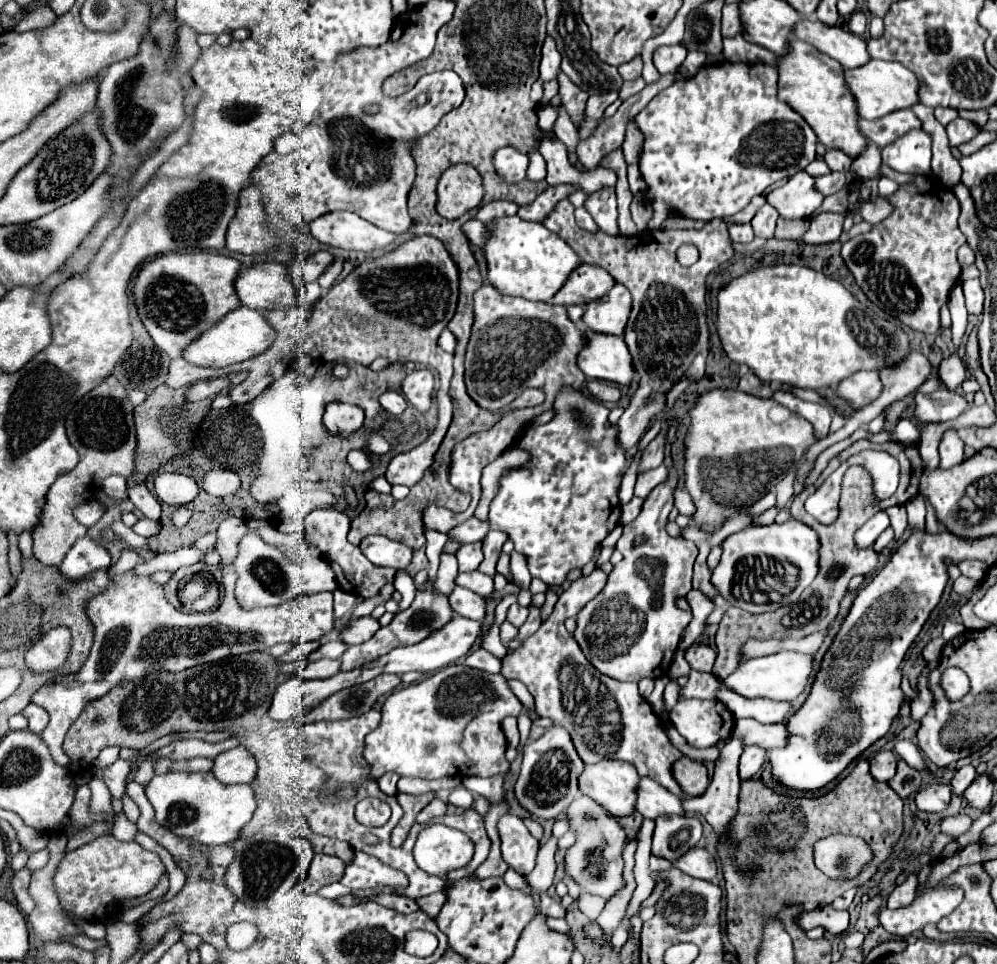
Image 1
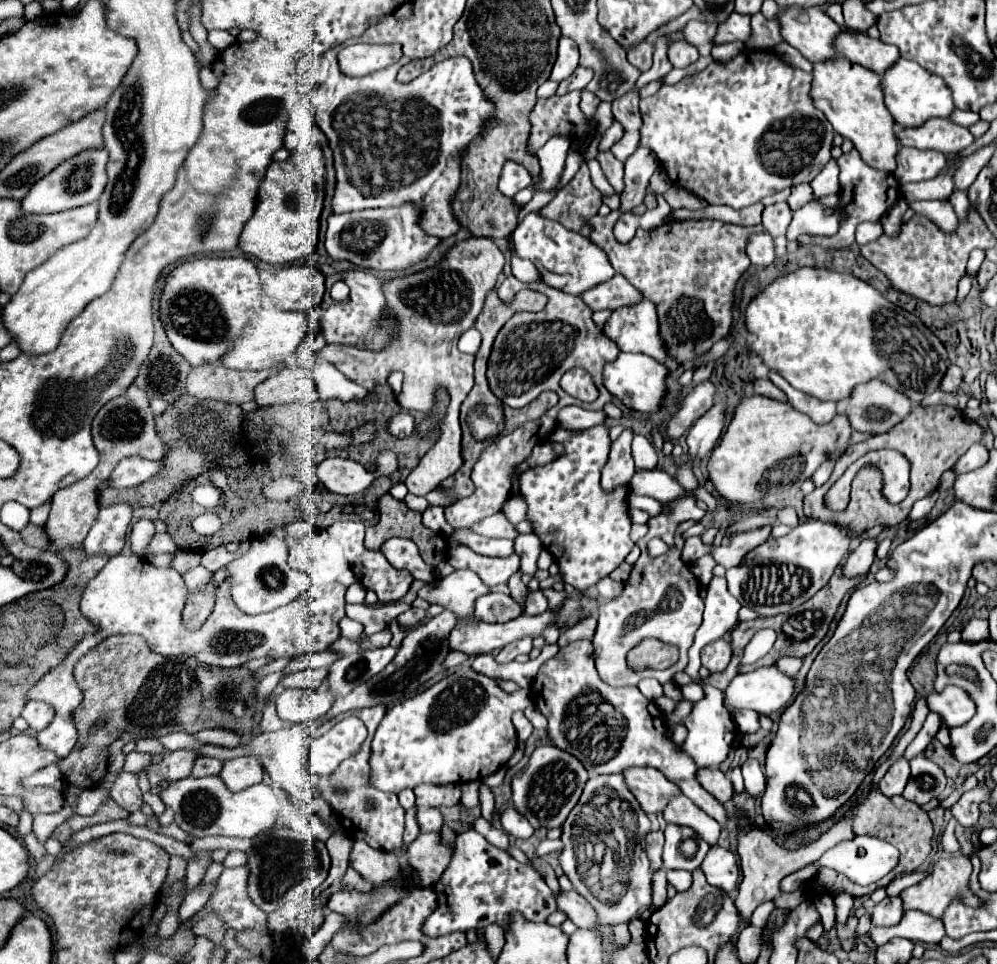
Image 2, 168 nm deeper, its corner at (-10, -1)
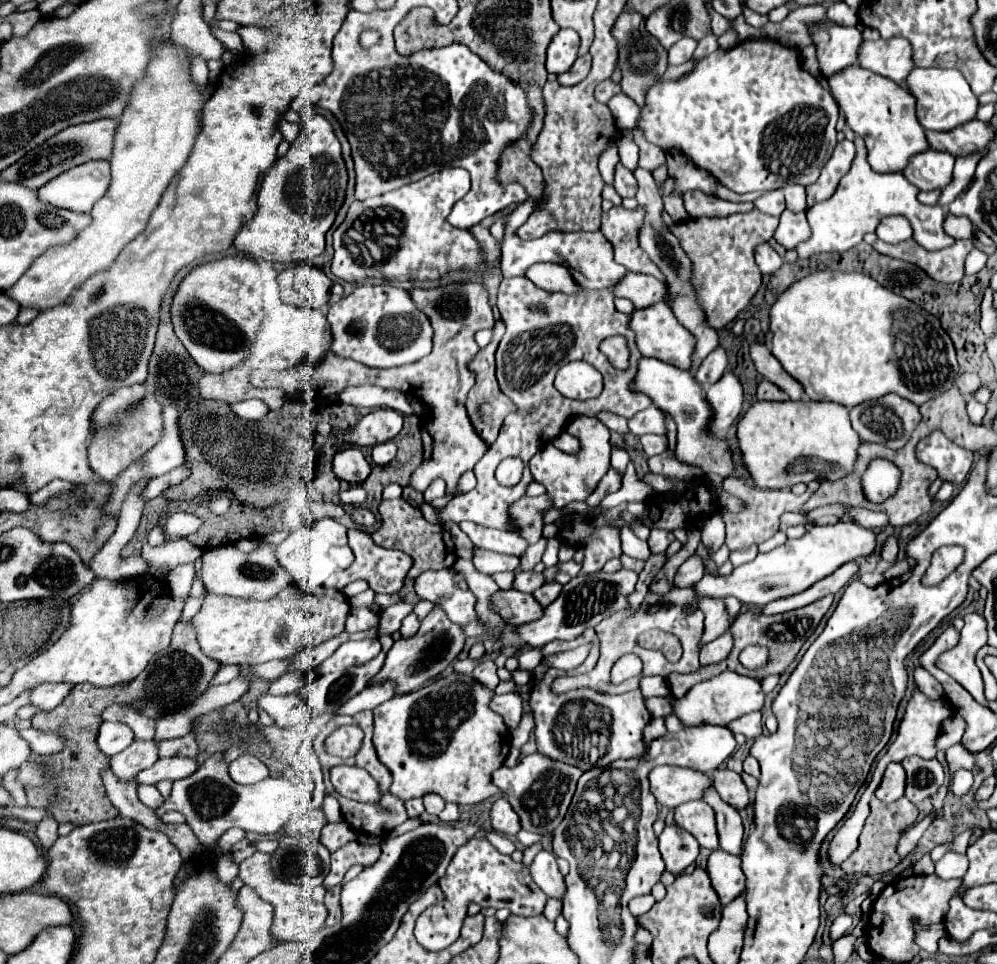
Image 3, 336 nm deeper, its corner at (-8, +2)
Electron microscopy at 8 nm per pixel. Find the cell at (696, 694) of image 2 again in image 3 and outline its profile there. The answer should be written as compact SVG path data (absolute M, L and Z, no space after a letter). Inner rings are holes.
M723 672L719 676L713 676L707 682L699 682L693 688L687 690L683 698L673 698L673 712L683 722L683 726L693 724L717 724L727 726L731 720L749 714L753 710L761 710L765 704L765 692L761 688L761 680L751 676L741 676L737 672Z

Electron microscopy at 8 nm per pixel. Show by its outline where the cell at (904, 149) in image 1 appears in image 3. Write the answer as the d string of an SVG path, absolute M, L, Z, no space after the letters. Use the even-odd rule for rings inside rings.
M925 150L911 156L907 166L901 170L901 174L919 190L933 190L949 184L953 164L955 164L955 156L947 152Z

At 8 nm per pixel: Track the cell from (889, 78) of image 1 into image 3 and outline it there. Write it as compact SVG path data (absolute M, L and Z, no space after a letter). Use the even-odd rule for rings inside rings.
M913 68L905 78L905 88L911 92L911 96L917 102L915 104L917 120L925 130L953 130L955 126L975 118L977 98L959 70Z

